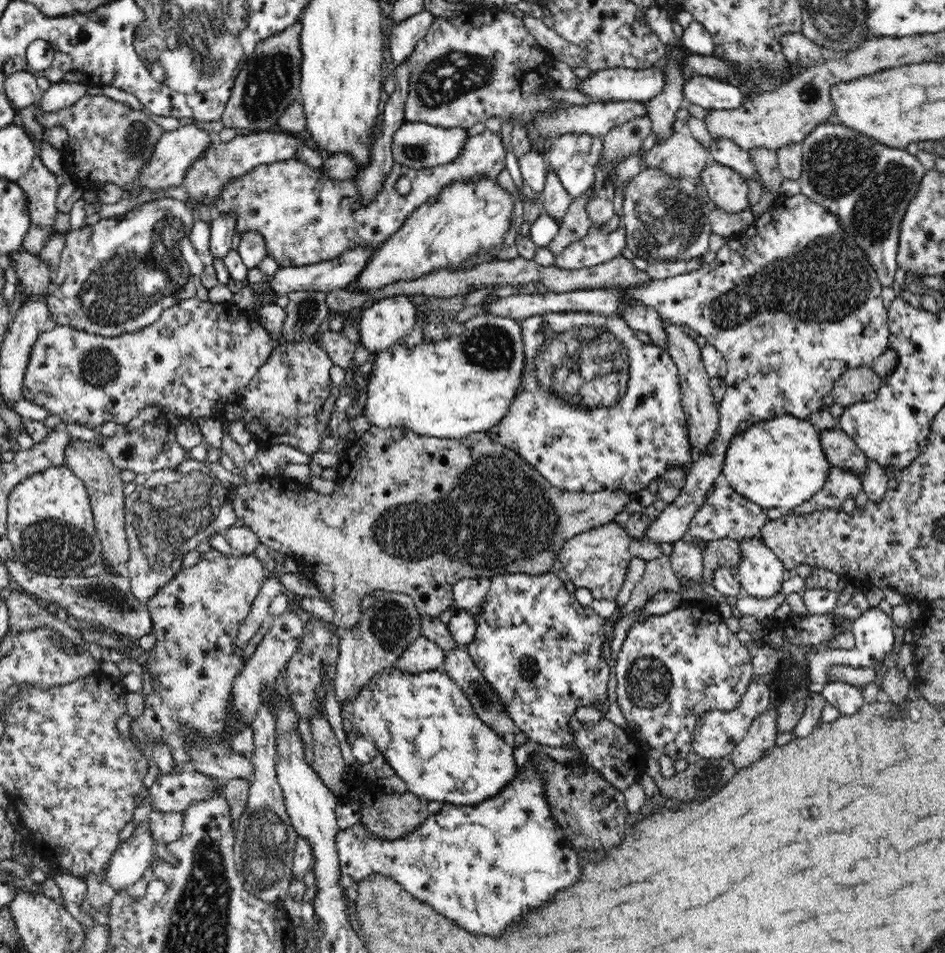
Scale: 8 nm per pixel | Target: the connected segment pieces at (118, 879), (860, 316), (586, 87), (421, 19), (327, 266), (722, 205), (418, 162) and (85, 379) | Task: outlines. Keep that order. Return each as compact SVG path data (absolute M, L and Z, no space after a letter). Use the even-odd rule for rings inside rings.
M148 823L136 827L129 838L119 843L110 857L108 866L101 874L102 884L112 887L116 893L126 891L138 882L146 868L153 862L152 852L156 844Z
M802 192L796 193L791 197L779 197L774 203L775 204L767 211L758 215L755 218L755 221L745 231L740 231L736 235L728 238L728 242L716 252L716 258L712 262L704 263L699 270L692 271L689 274L668 277L662 280L652 279L648 284L640 284L640 286L634 286L634 288L614 287L608 289L578 289L561 294L549 291L546 295L540 295L538 293L536 295L520 293L508 298L499 298L499 300L493 304L486 304L484 301L479 304L483 306L483 314L494 314L495 316L508 317L516 319L516 321L522 321L535 315L540 316L546 313L570 312L592 313L594 315L604 315L610 318L620 317L620 319L622 319L624 318L623 313L625 312L623 309L627 306L623 301L636 301L636 303L642 303L642 305L656 310L656 313L658 313L661 319L686 328L692 335L704 337L706 341L708 341L707 345L714 346L719 353L723 354L723 357L727 362L727 370L724 378L726 381L726 392L724 392L722 401L718 402L720 416L720 421L718 421L718 434L716 434L714 442L706 448L706 452L695 458L692 465L690 465L690 468L688 468L685 485L681 488L680 494L676 497L676 500L667 504L658 518L648 524L648 530L644 532L642 538L650 539L659 544L672 544L676 540L687 537L690 520L692 520L694 514L700 510L700 506L706 502L706 494L708 494L708 490L712 488L714 480L716 480L716 477L722 470L725 454L728 450L728 444L730 444L730 440L740 432L738 430L738 424L740 424L740 422L748 421L749 423L758 423L773 420L783 415L791 415L795 418L808 420L814 412L826 409L824 402L822 402L824 396L828 396L829 394L832 395L834 382L836 382L846 370L870 366L875 358L884 354L889 348L889 317L888 310L884 308L883 304L882 284L878 281L877 272L872 267L872 263L868 261L868 257L864 256L862 248L854 242L854 239L852 239L852 237L846 233L846 229L842 227L840 218L824 209L824 207L820 206L820 203L814 202L814 200L810 199L808 195Z
M621 67L592 72L581 80L580 89L576 91L600 102L646 102L662 92L666 74L662 68L632 70Z
M424 10L420 14L416 13L414 16L393 25L389 46L395 68L400 67L401 63L411 56L416 44L426 36L435 18L430 11Z
M352 248L344 254L338 254L334 260L326 260L316 264L296 267L280 267L274 276L268 278L268 290L276 297L288 296L301 290L314 290L314 292L330 293L335 289L344 289L350 282L356 282L356 278L362 274L367 260L377 248Z
M710 160L699 177L711 206L729 213L739 213L750 208L748 180L734 169Z
M407 121L392 135L391 153L397 164L410 167L411 169L428 168L452 162L459 156L460 151L466 148L467 129L460 128L440 128L430 126L424 122L413 124Z
M197 297L188 298L186 301L177 303L174 307L166 310L160 319L156 322L152 322L150 326L145 326L144 329L136 330L132 333L125 333L118 337L104 337L96 334L89 334L88 332L81 332L75 330L71 326L55 325L53 330L43 333L36 345L30 352L30 360L28 360L28 368L26 374L24 374L24 400L30 400L37 406L40 406L44 410L48 411L50 415L59 416L62 422L68 424L79 424L90 428L100 429L100 426L104 422L116 422L118 425L127 425L130 420L136 418L140 411L147 406L156 406L163 414L174 414L176 417L180 417L182 420L188 420L195 422L198 418L204 418L210 414L222 414L226 404L228 402L228 396L232 392L241 391L255 376L257 370L264 366L264 363L268 360L268 357L272 354L272 351L278 348L278 345L282 344L282 335L275 339L272 339L268 335L268 331L260 326L254 315L244 312L237 308L233 303L224 302L224 304L211 304L210 301L201 302Z

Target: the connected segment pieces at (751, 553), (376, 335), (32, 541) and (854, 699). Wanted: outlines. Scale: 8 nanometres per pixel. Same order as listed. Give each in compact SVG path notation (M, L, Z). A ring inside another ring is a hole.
M760 536L740 543L741 559L737 564L739 582L750 596L770 598L781 590L784 565L763 543Z
M397 295L359 311L357 324L360 326L360 345L372 357L402 343L413 330L417 306L417 298Z
M65 464L51 466L39 473L31 474L14 486L8 496L6 526L6 535L15 548L16 560L38 574L60 578L77 577L86 568L102 561L103 551L98 531L94 527L88 489Z
M828 680L821 693L834 708L839 710L839 714L842 716L856 714L866 702L860 688L844 682Z

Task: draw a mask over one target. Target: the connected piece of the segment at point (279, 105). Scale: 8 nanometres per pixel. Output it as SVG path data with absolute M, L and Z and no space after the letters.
M296 22L256 44L253 53L243 60L234 77L231 96L221 121L228 128L247 128L253 132L277 129L282 113L299 100L301 83L301 24Z

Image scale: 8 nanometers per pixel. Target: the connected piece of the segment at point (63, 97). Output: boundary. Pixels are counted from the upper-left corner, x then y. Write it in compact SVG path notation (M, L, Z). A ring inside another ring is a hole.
M56 82L41 92L41 96L38 98L39 107L44 112L56 112L72 106L74 102L78 102L80 98L90 92L91 89L86 85L74 82Z

